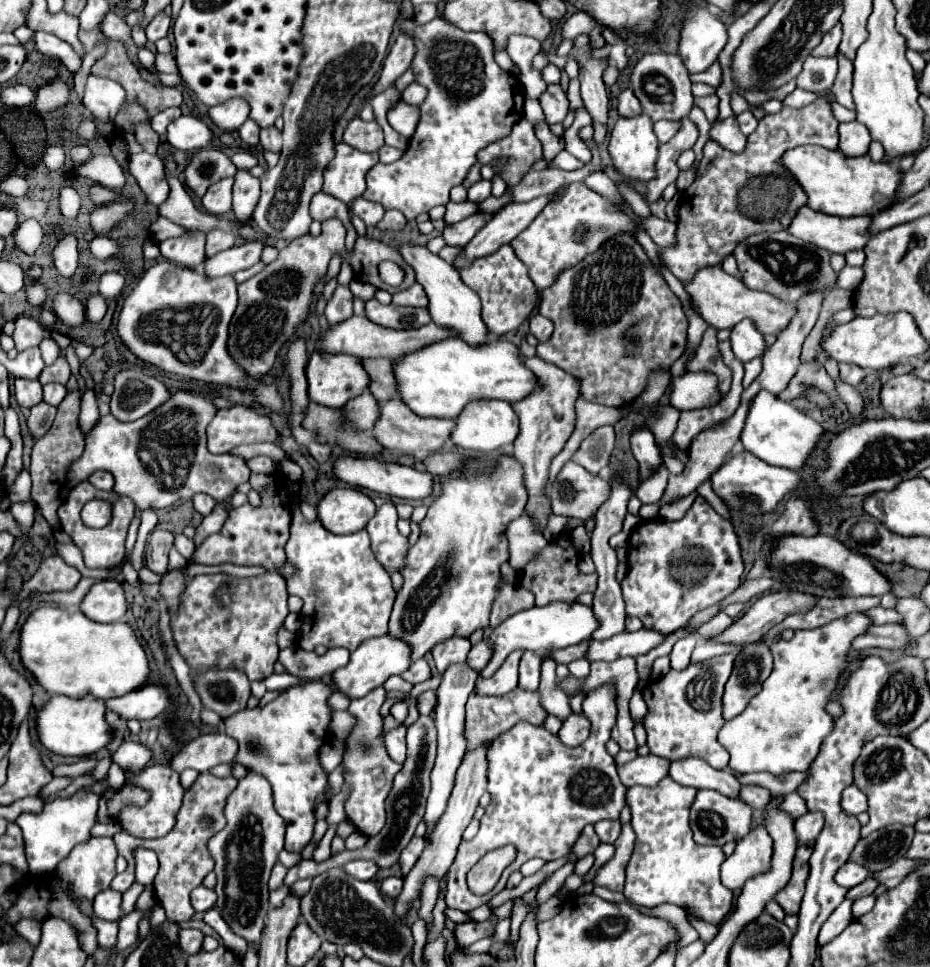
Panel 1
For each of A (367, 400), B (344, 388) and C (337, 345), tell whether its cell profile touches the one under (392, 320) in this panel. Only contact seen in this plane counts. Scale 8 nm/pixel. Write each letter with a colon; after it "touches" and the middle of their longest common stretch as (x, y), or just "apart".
A: apart
B: apart
C: touches (394, 328)

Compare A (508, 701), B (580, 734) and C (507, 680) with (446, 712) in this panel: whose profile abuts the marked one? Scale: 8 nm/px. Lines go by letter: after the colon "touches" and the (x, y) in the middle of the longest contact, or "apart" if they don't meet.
A: touches (463, 722)
B: apart
C: touches (474, 683)

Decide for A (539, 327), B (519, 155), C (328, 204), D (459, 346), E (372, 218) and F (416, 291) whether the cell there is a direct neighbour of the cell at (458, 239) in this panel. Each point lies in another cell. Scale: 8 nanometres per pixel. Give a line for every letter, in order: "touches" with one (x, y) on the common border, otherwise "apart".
A: apart
B: touches (483, 211)
C: apart
D: apart
E: apart
F: apart

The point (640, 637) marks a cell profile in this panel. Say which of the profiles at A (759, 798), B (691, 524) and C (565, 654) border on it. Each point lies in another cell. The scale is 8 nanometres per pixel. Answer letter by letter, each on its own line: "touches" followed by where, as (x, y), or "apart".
A: apart
B: touches (657, 630)
C: touches (588, 647)

